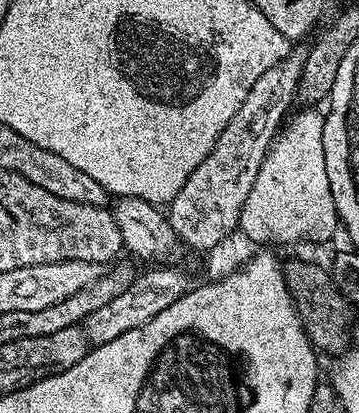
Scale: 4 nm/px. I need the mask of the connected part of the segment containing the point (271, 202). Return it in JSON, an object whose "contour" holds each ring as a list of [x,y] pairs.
{"contour":[[[302,109],[289,120],[278,132],[267,157],[258,173],[254,187],[247,196],[240,212],[239,230],[256,243],[278,241],[294,243],[307,236],[312,240],[328,238],[339,226],[339,217],[334,207],[333,193],[326,174],[325,152],[322,150],[323,114],[316,109]]]}

